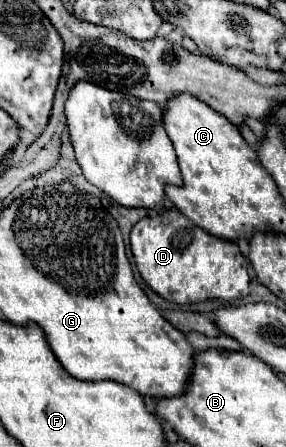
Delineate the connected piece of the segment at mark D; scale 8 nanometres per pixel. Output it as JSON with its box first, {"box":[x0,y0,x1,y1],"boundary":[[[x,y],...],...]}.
{"box":[131,209,249,305],"boundary":[[[177,209],[159,211],[153,217],[145,217],[131,229],[131,251],[135,265],[143,277],[143,281],[163,299],[185,305],[185,303],[199,303],[205,299],[221,299],[221,301],[235,301],[239,297],[249,295],[249,261],[241,255],[237,243],[213,237],[197,227],[191,219],[187,219]]]}

